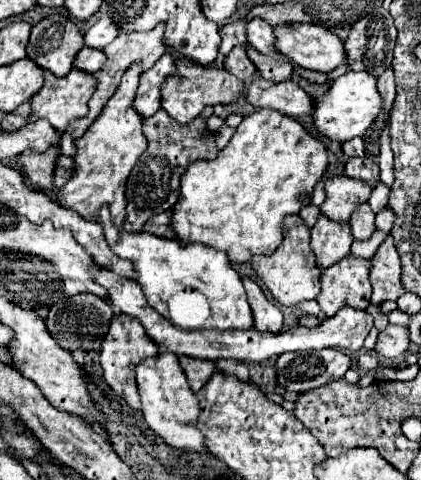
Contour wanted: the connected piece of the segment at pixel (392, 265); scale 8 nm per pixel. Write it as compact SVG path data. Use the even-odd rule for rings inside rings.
M387 237L371 257L369 281L373 285L373 305L383 301L397 301L405 293L401 285L401 261L391 237Z

